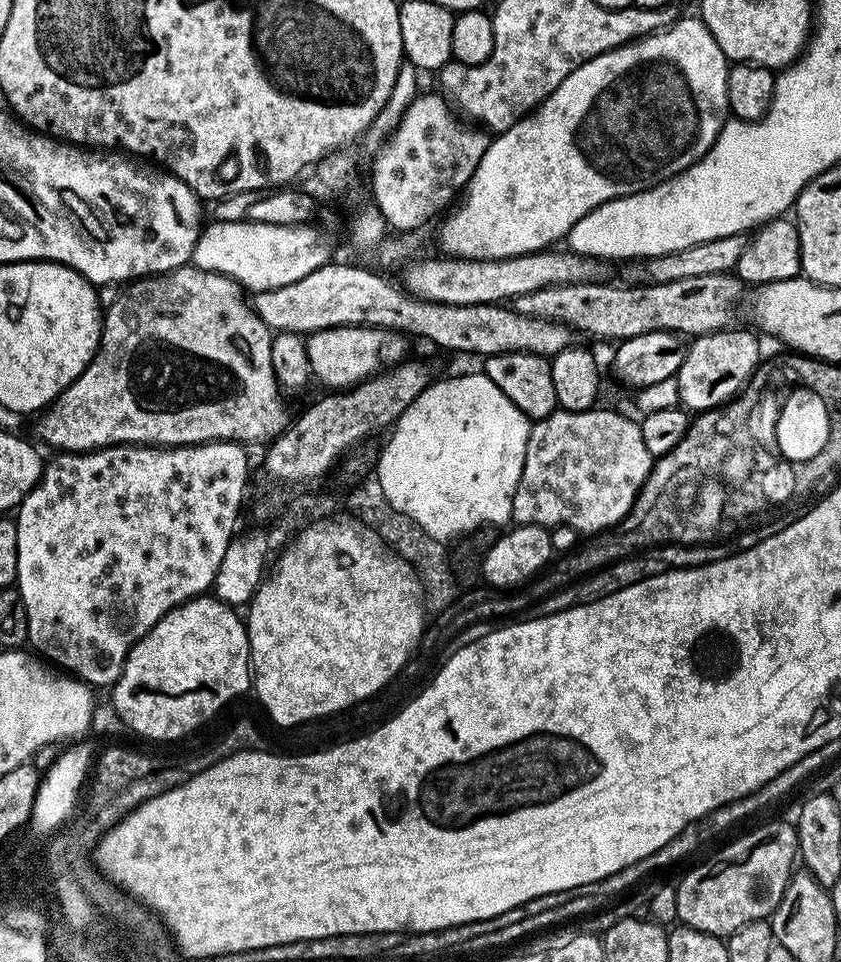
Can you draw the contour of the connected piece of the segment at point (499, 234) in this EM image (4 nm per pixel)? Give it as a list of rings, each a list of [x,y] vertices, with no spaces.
[[[681,18],[670,28],[663,28],[660,32],[643,36],[640,40],[632,40],[629,44],[610,50],[578,66],[578,70],[574,70],[566,78],[566,82],[562,82],[562,86],[558,86],[558,90],[550,94],[550,98],[543,100],[533,112],[529,112],[514,126],[510,126],[510,130],[499,133],[489,143],[486,154],[482,154],[482,162],[478,162],[478,170],[474,170],[470,182],[463,189],[462,199],[451,209],[452,216],[443,217],[445,220],[440,228],[440,244],[444,248],[441,249],[449,256],[461,256],[467,260],[505,260],[511,256],[525,256],[528,252],[543,252],[551,249],[555,245],[552,244],[555,240],[563,241],[573,226],[598,206],[652,188],[661,180],[669,180],[682,170],[686,170],[712,149],[724,121],[729,119],[726,98],[729,67],[728,57],[722,54],[718,42],[714,42],[710,30],[699,18],[693,20]]]

